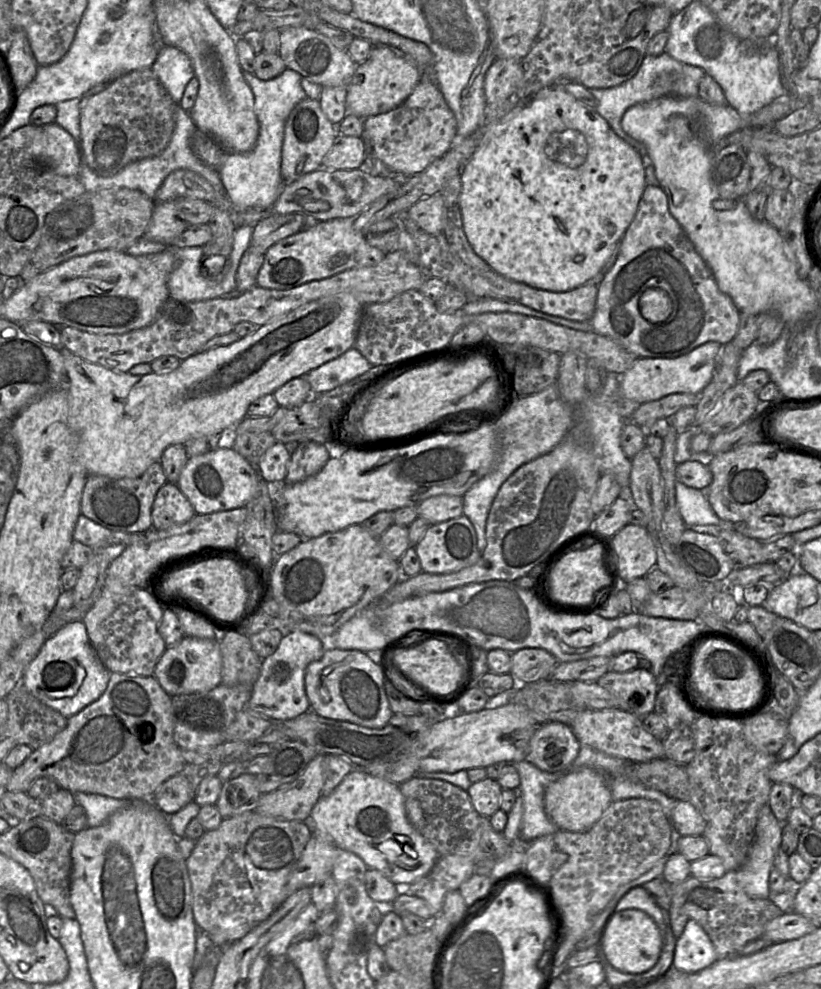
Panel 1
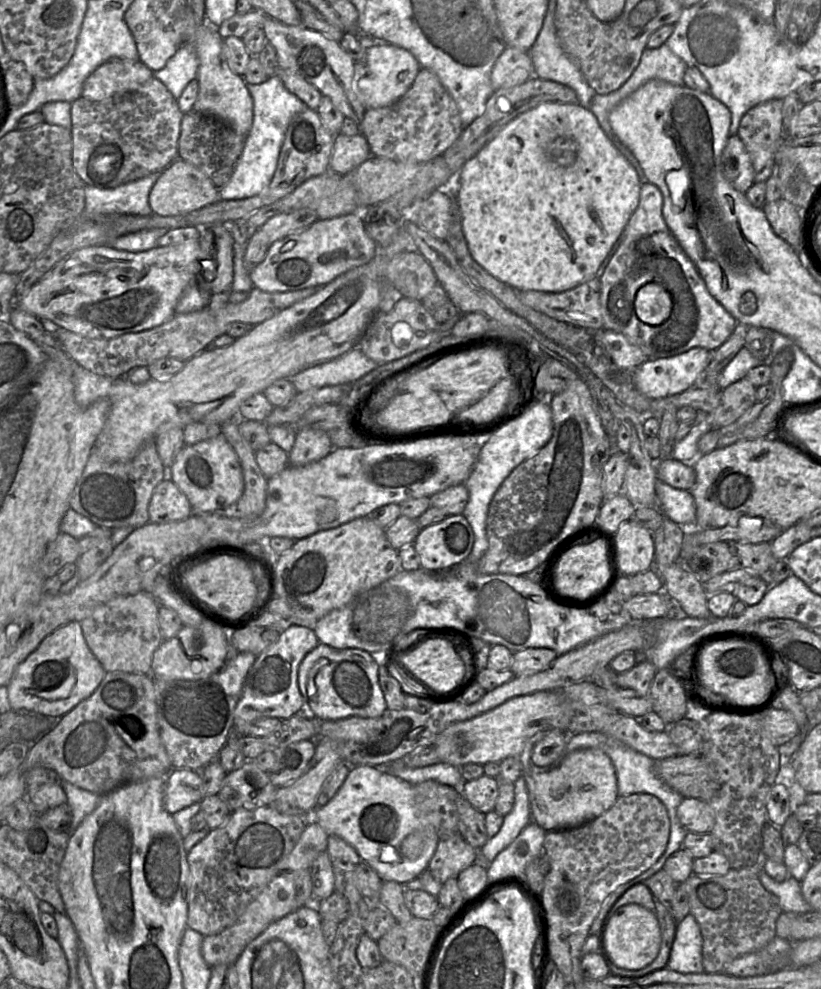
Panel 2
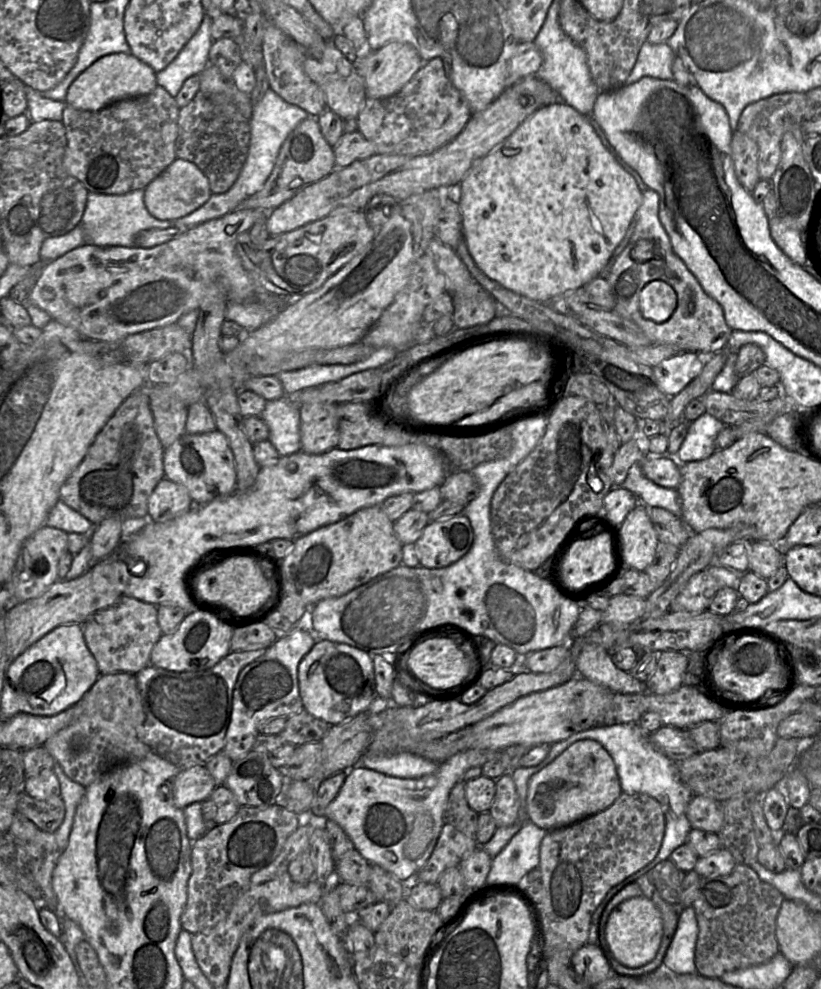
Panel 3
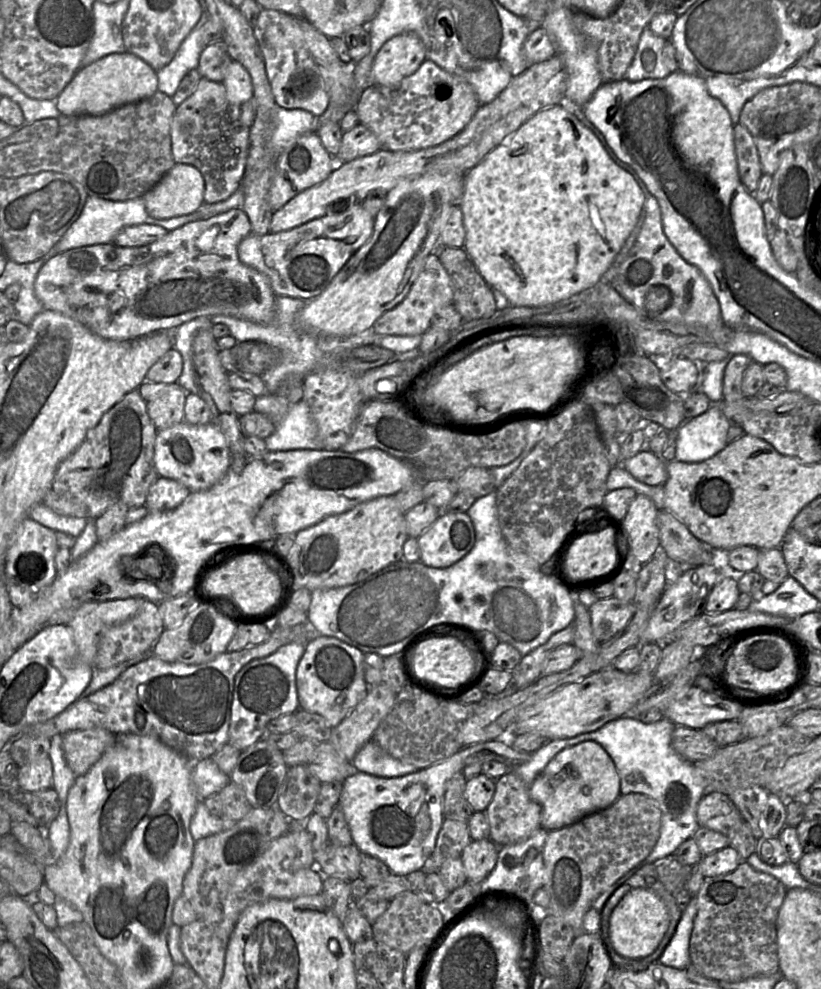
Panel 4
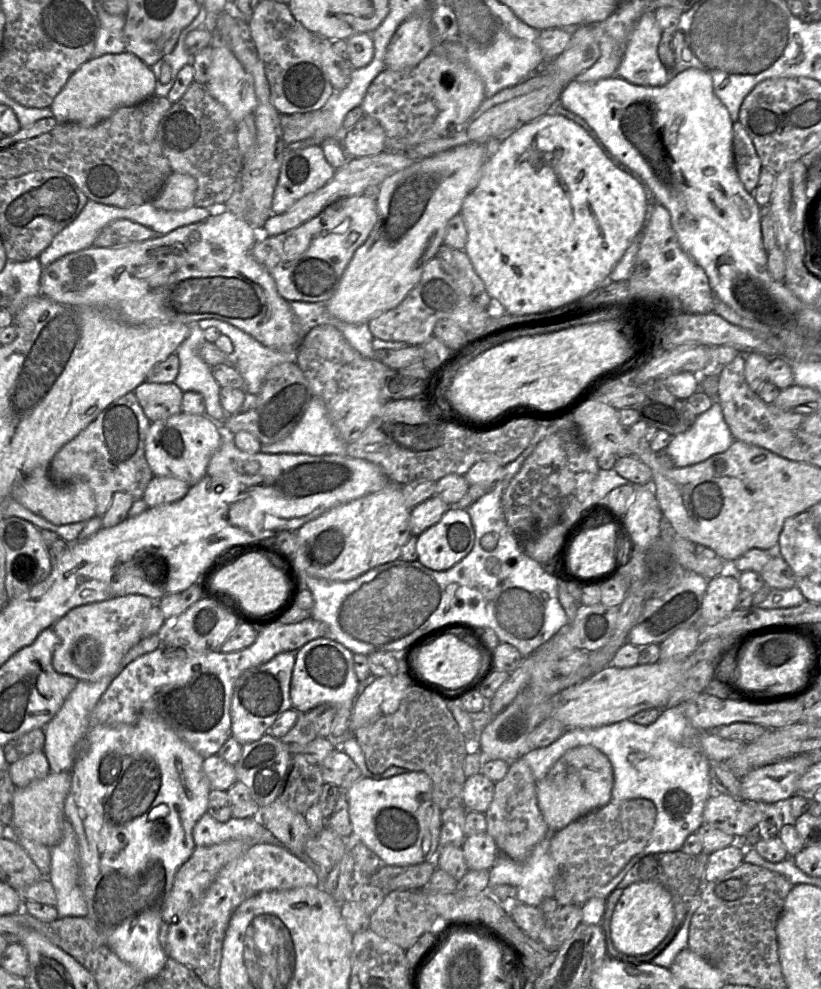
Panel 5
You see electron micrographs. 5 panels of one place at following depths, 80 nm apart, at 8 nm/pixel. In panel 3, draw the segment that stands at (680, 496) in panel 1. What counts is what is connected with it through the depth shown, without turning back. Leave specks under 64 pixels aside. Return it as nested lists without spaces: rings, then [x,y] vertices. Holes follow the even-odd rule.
[[[640,462],[632,465],[620,487],[633,492],[646,507],[664,508],[676,516],[681,516],[681,502],[677,490],[659,486],[645,477]]]

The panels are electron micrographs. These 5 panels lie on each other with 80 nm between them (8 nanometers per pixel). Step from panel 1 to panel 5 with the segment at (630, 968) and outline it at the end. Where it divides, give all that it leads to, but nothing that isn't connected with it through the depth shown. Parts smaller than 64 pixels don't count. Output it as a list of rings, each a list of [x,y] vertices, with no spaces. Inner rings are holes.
[[[653,881],[636,882],[627,886],[620,896],[610,922],[614,947],[627,955],[642,955],[655,949],[669,933],[674,920],[670,891]]]

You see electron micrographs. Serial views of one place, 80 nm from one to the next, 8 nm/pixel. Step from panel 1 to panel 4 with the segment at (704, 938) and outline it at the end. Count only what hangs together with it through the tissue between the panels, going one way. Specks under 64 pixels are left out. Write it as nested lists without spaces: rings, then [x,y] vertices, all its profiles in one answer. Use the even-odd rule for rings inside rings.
[[[693,896],[685,904],[674,935],[656,963],[676,969],[686,969],[691,964],[689,946],[696,913],[697,900]]]

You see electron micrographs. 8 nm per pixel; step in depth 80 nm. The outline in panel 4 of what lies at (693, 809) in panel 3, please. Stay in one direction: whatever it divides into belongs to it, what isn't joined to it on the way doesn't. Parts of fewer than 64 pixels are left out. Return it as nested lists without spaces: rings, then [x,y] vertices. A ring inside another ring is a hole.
[[[706,792],[700,799],[696,819],[699,826],[731,835],[743,818],[728,795],[720,792]]]

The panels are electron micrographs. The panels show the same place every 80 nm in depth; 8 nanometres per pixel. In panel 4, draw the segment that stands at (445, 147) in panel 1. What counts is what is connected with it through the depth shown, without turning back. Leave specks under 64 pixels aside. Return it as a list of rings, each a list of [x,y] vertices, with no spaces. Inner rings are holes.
[[[425,59],[420,67],[395,87],[371,84],[362,93],[355,111],[359,123],[371,130],[381,147],[389,151],[414,151],[437,146],[462,131],[480,107],[475,91],[464,79]]]

